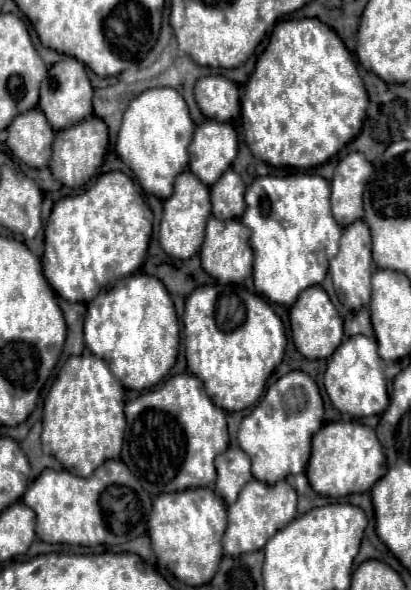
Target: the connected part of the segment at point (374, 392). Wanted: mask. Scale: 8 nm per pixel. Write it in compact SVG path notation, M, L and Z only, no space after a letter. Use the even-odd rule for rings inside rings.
M364 335L346 339L328 359L328 367L324 373L324 387L332 405L354 419L382 415L388 407L388 389L384 377L384 361L378 355L376 339Z

